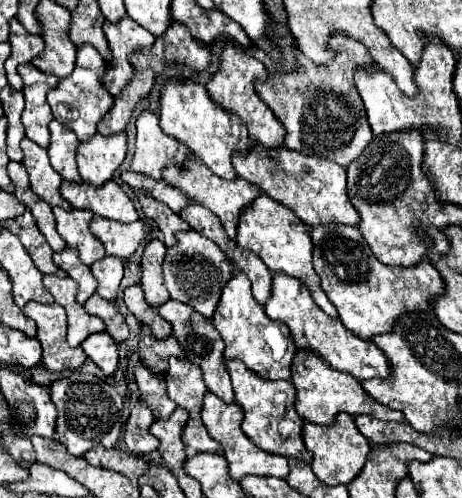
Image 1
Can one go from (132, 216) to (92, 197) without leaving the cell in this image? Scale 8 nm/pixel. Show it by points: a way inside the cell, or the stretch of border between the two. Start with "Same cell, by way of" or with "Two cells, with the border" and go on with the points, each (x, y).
Same cell, by way of (111, 211)

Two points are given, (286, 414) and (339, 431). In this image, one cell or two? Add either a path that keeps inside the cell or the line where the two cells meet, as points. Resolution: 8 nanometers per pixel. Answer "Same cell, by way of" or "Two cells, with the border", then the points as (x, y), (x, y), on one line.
Two cells, with the border (305, 421), (302, 430), (302, 438), (304, 444), (306, 445), (306, 448), (313, 454), (313, 460), (310, 464)

